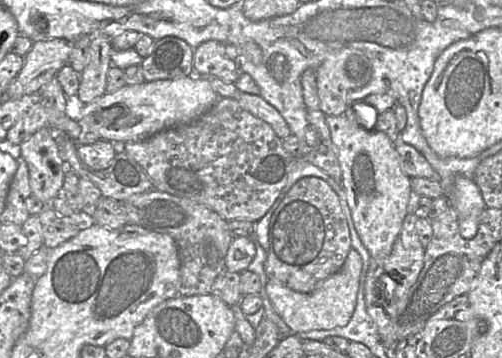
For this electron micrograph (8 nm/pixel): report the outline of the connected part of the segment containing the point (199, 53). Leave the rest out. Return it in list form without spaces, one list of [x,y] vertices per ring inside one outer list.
[[[216,40],[203,42],[194,49],[193,70],[200,76],[214,76],[226,83],[235,83],[243,74],[228,56],[225,45]]]

